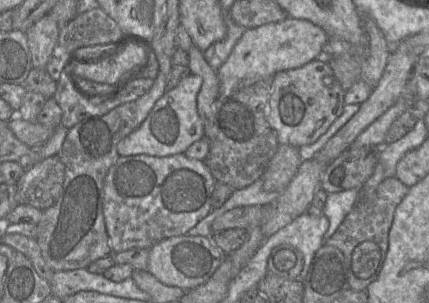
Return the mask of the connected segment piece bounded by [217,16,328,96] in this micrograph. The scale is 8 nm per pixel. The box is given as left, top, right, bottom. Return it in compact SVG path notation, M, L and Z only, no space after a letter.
M286 17L279 22L246 29L226 61L217 69L221 96L229 96L245 85L274 76L276 73L299 68L316 59L328 42L326 32L304 19Z

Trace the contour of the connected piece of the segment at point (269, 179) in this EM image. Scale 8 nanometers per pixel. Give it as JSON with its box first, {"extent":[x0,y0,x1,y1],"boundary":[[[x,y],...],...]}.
{"extent":[262,144,302,193],"boundary":[[[280,144],[262,175],[263,189],[282,193],[296,175],[302,161],[299,148]]]}

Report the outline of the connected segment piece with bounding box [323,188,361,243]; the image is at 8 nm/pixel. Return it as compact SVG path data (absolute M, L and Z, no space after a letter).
M352 188L328 194L323 214L329 219L329 228L324 235L324 243L338 229L344 218L354 207L361 188Z

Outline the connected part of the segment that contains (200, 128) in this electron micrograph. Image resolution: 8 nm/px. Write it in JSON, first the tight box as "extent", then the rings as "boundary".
{"extent":[117,74,205,157],"boundary":[[[189,74],[160,97],[143,123],[117,145],[119,156],[149,155],[165,157],[185,153],[194,142],[205,137],[203,122],[197,111],[197,95],[202,78]]]}

